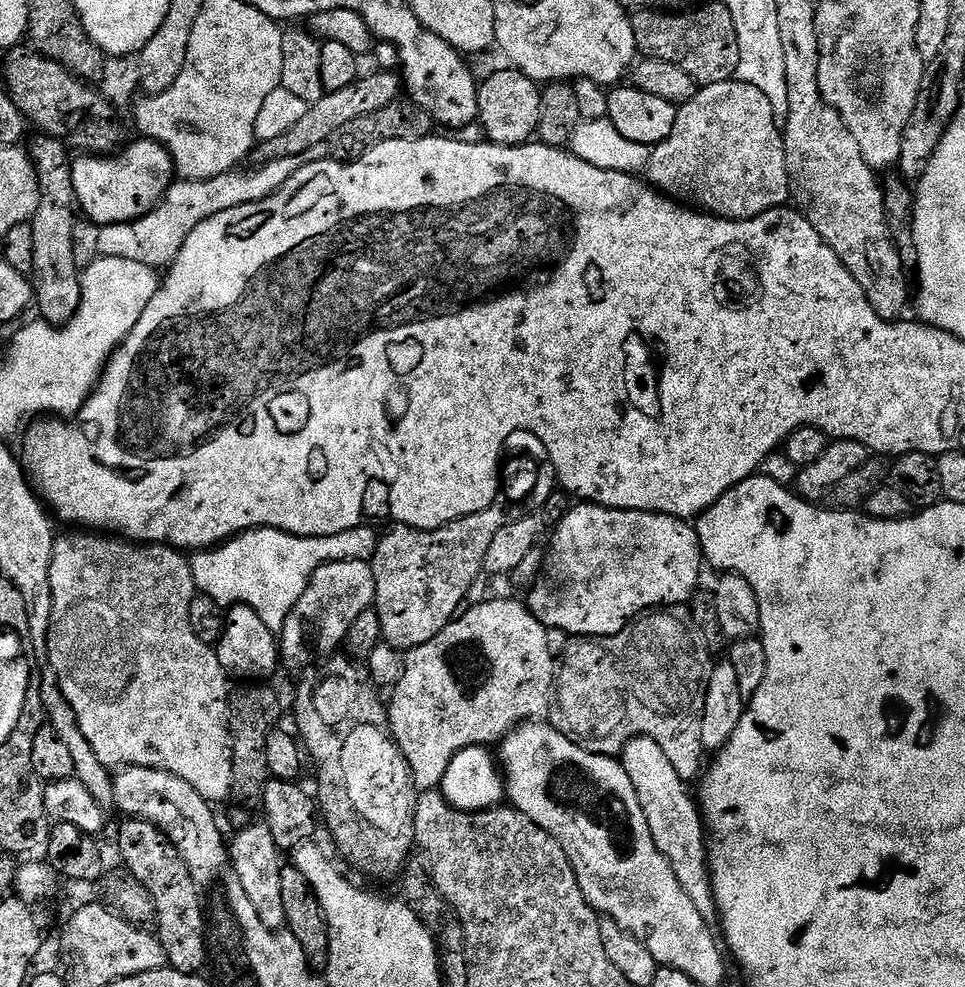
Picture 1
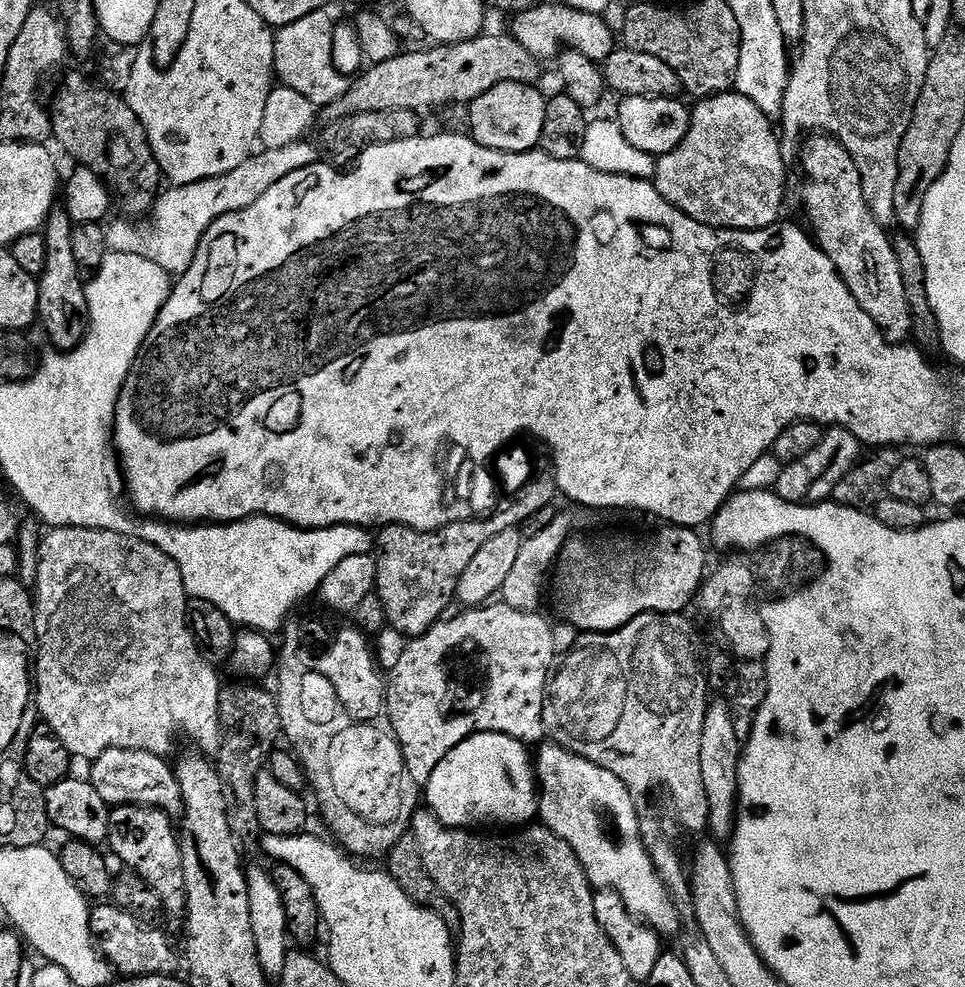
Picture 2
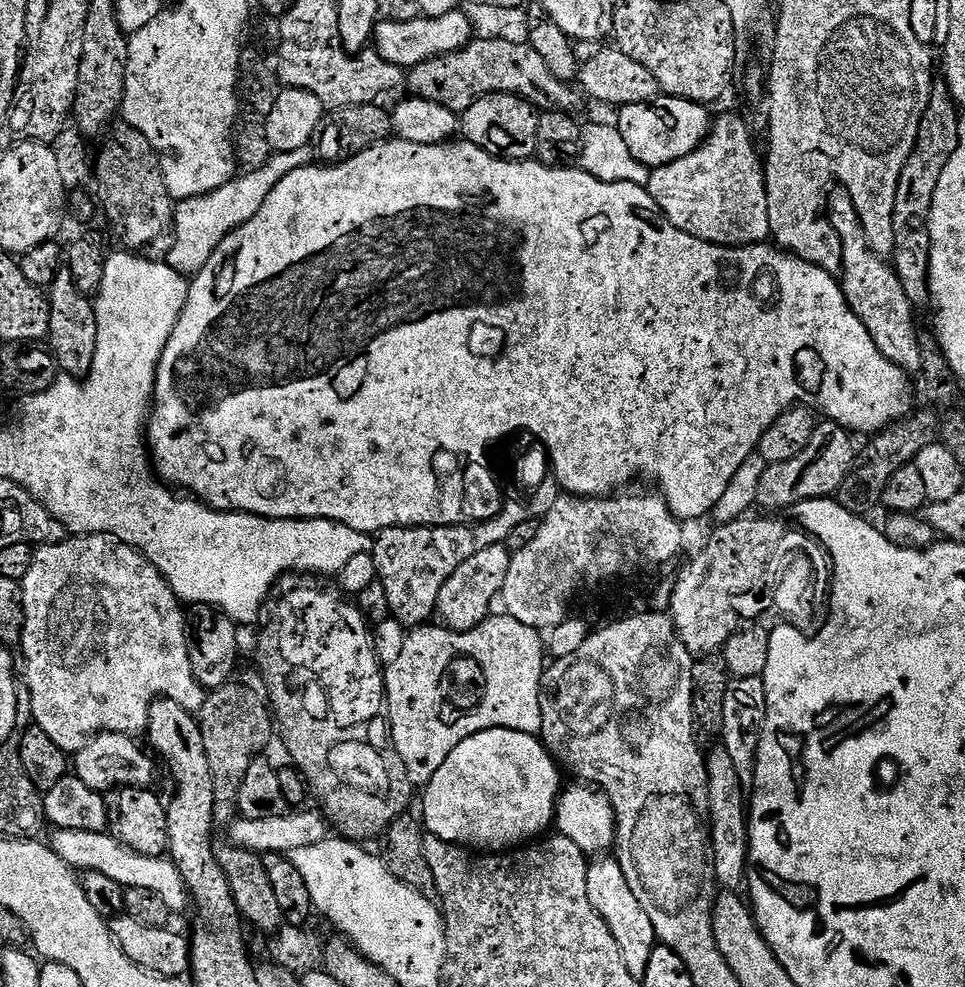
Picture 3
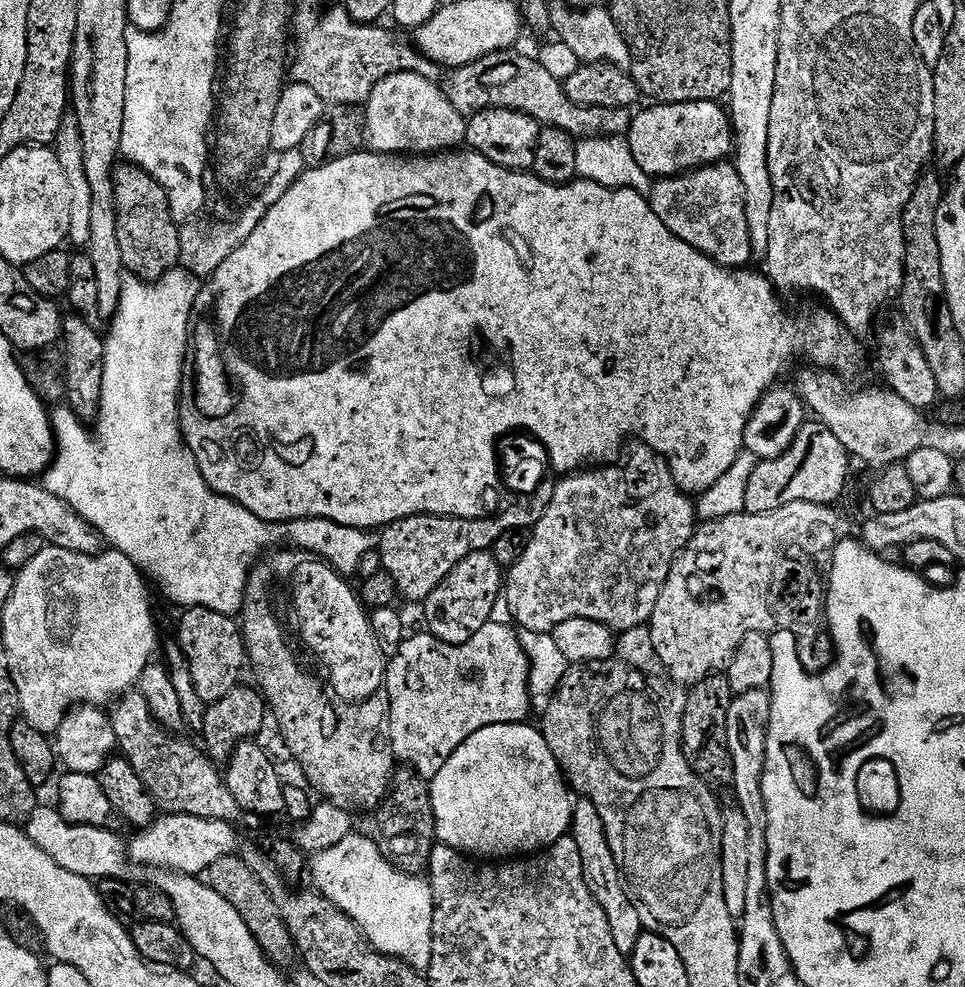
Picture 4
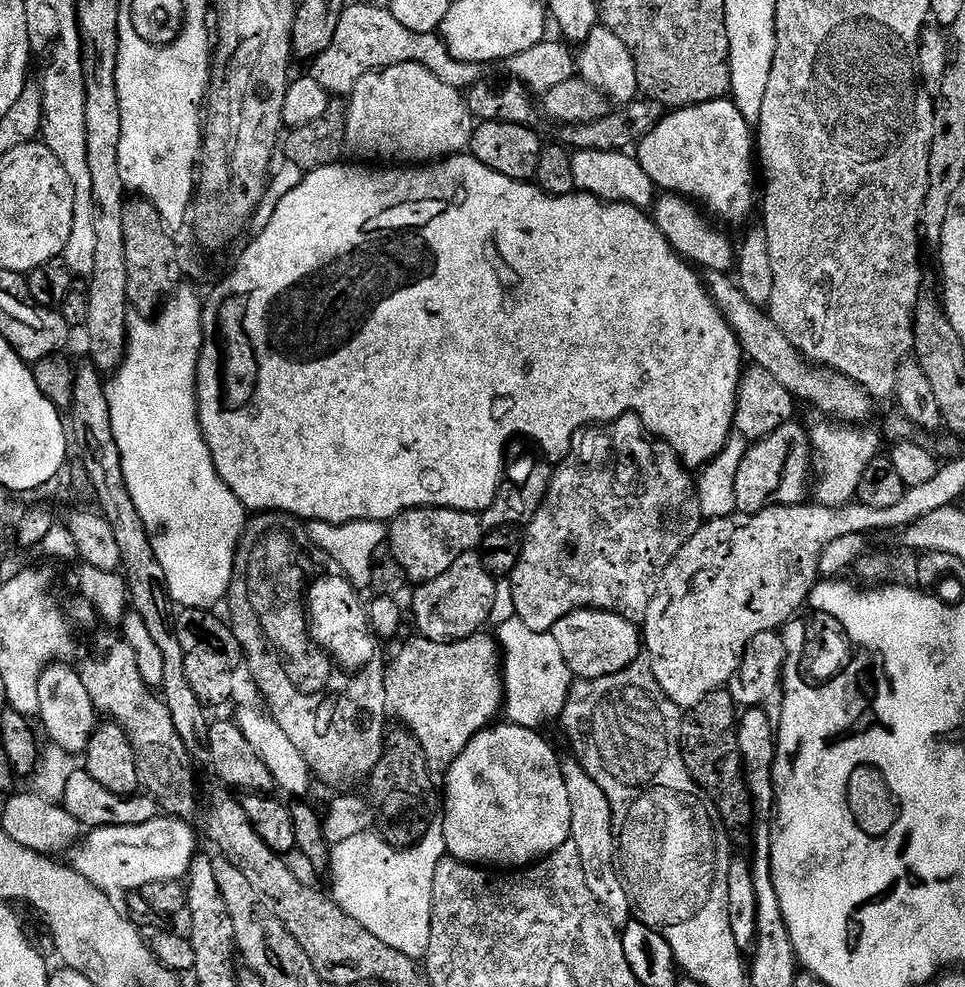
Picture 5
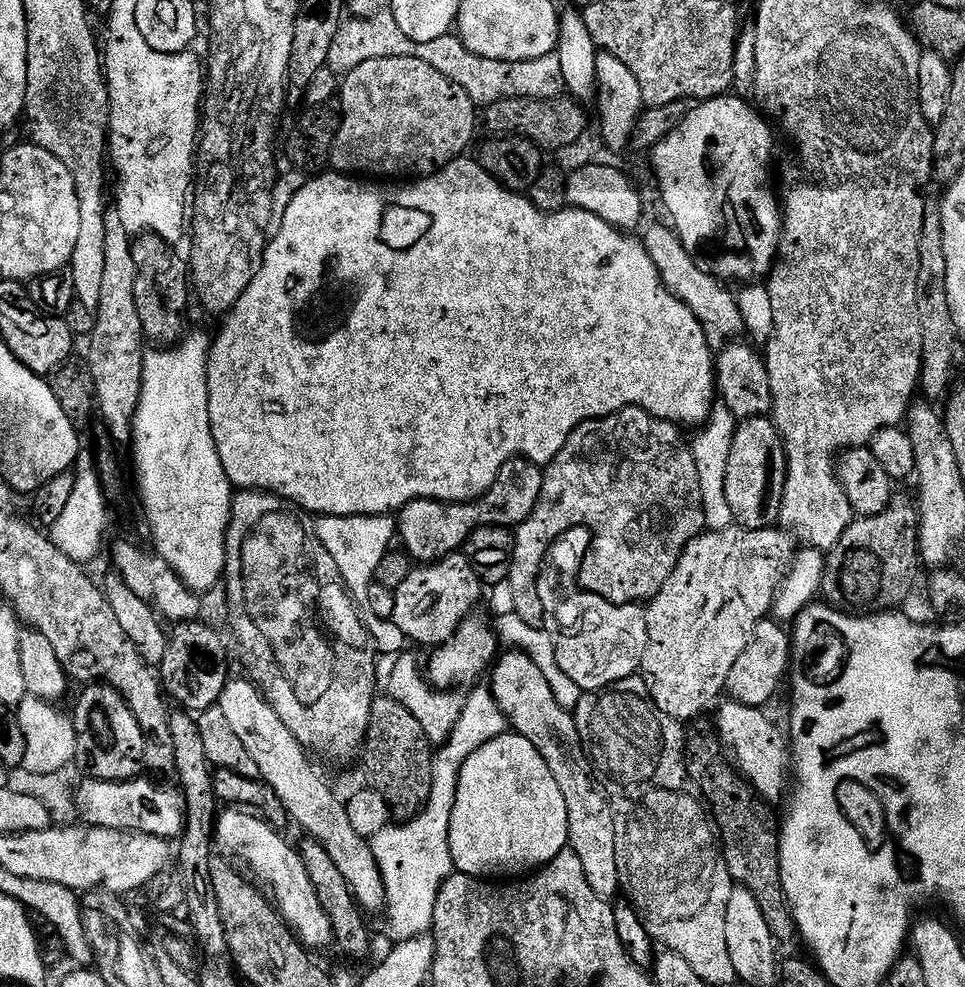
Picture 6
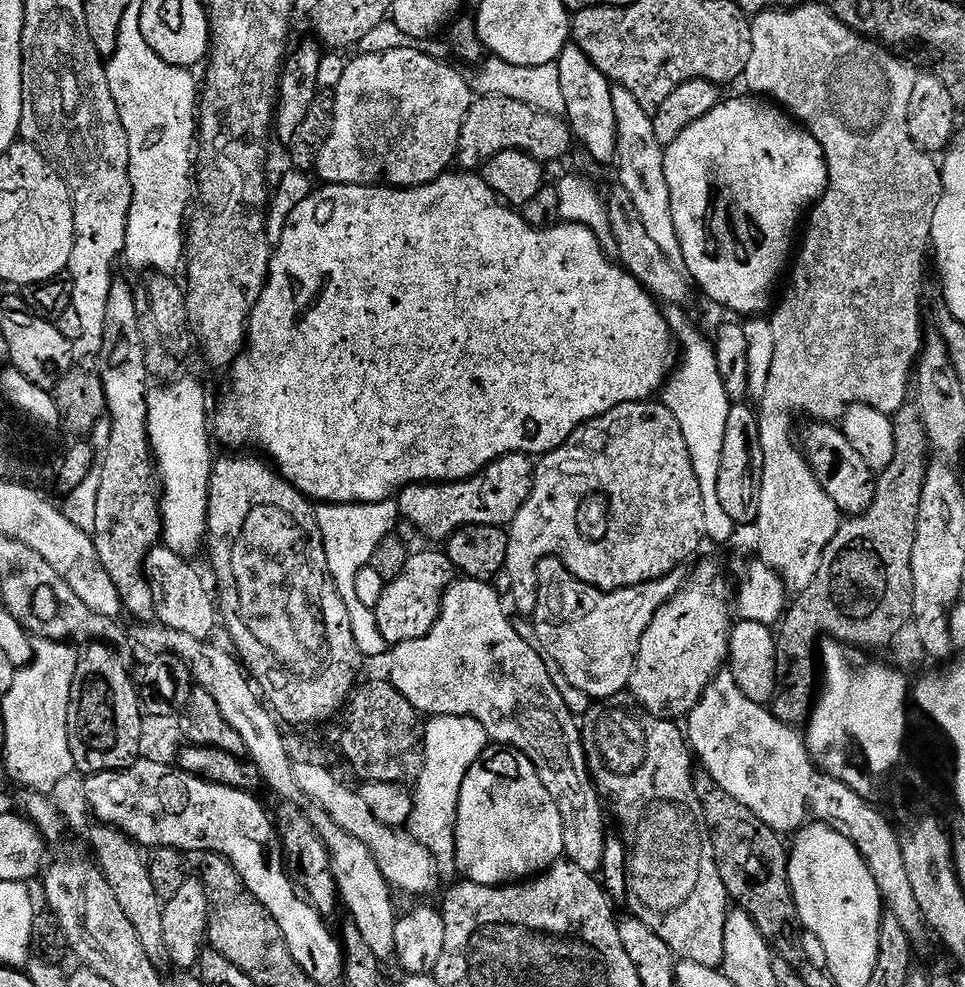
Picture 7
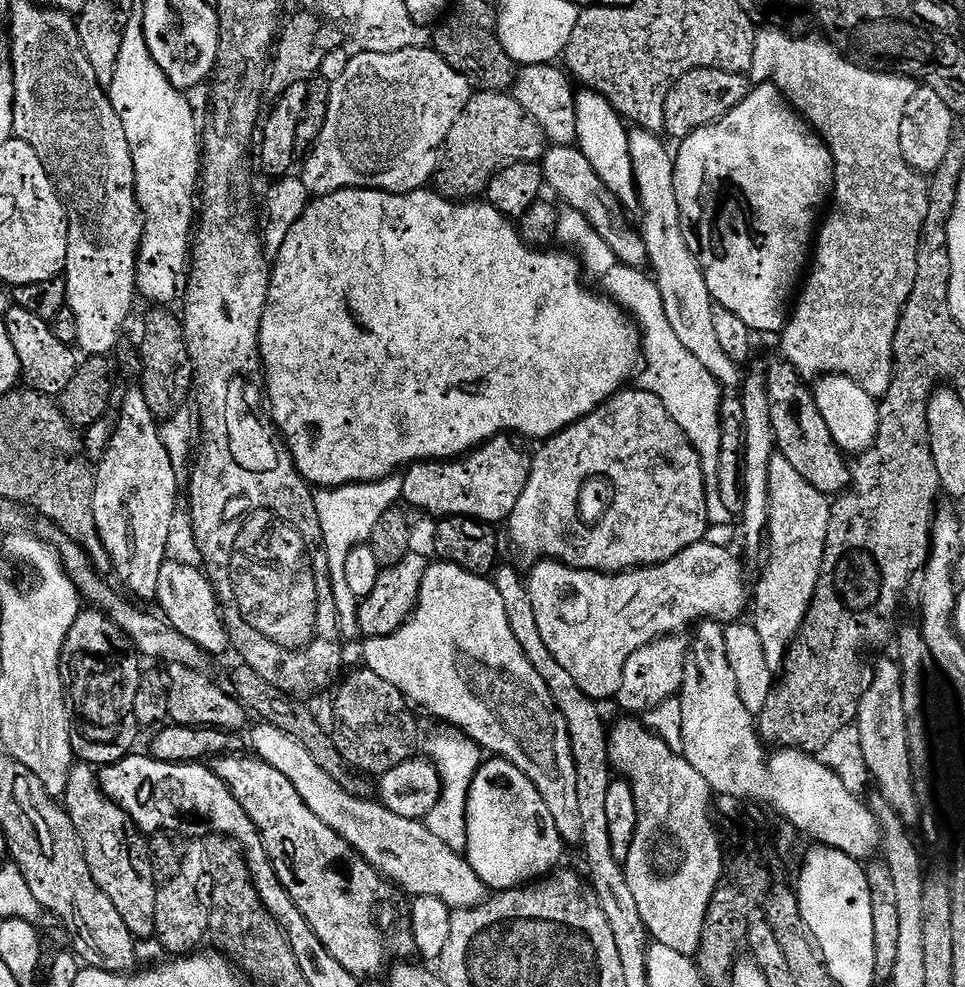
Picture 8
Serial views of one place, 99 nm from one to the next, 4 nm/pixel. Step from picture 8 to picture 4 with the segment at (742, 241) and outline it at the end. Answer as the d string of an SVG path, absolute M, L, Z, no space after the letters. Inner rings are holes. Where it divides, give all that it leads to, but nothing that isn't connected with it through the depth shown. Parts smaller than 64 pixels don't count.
M695 100L685 104L656 102L648 107L652 108L646 109L645 112L637 111L633 115L632 127L626 133L630 150L634 150L634 159L638 161L638 166L642 166L642 170L646 170L648 176L653 178L675 176L697 166L723 161L733 155L732 121L727 111L717 101Z

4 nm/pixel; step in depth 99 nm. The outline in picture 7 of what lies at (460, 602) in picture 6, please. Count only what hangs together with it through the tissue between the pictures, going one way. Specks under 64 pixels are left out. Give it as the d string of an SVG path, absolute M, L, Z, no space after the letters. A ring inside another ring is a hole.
M413 551L406 562L406 570L398 578L387 581L384 585L382 602L378 602L376 621L382 630L382 636L390 646L410 642L430 634L434 622L440 617L440 607L449 586L457 579L456 567L450 562L447 551Z

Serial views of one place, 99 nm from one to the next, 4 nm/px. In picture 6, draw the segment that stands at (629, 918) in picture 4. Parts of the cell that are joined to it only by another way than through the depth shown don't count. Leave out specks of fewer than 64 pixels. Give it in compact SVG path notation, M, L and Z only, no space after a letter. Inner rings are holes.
M508 650L497 662L492 672L490 696L504 711L514 731L519 736L530 738L530 742L538 746L538 754L546 758L546 766L550 766L550 774L554 774L562 790L562 798L566 798L568 843L574 854L582 858L582 870L586 870L590 890L603 900L615 901L621 884L614 850L612 805L593 773L592 761L584 753L575 715L569 709L558 706L558 698L554 698L554 690L550 690L544 671L523 650Z

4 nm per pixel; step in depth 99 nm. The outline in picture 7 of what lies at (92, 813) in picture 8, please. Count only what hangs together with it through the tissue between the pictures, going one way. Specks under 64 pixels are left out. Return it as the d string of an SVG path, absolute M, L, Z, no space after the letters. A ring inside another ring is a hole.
M97 823L95 827L96 829L89 834L88 840L96 851L95 859L98 861L100 871L104 873L106 882L110 882L110 890L114 890L114 898L118 898L118 906L122 906L130 926L134 926L134 931L138 934L138 942L142 950L146 950L146 958L150 958L150 962L157 966L167 965L169 959L162 923L164 901L161 900L158 890L154 890L154 882L150 882L148 861L141 845L131 840L125 832L120 832L109 824Z

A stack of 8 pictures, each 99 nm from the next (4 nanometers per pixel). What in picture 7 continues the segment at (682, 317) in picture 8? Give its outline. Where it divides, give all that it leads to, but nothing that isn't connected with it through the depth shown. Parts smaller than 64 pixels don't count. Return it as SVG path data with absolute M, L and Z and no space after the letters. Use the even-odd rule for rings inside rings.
M613 87L612 97L616 119L616 160L620 164L619 187L630 194L630 202L634 202L634 210L638 210L638 218L642 218L642 224L646 226L650 238L673 262L680 262L682 246L678 242L678 230L675 229L674 214L670 206L670 186L666 186L665 145L660 144L658 134L654 134L652 116L642 110L642 106L638 106L638 98L634 98L630 90Z

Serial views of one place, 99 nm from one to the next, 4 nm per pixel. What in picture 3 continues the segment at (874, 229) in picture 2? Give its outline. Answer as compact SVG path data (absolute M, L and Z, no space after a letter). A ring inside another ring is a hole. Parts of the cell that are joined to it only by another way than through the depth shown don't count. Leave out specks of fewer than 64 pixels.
M847 190L833 191L826 205L830 219L838 238L842 242L842 287L848 305L858 314L858 318L870 330L870 336L903 372L916 374L921 371L922 350L920 349L921 333L916 332L917 313L912 307L910 298L906 298L906 290L902 290L902 282L895 268L885 257L879 256L868 245L868 232L856 213L854 202Z

